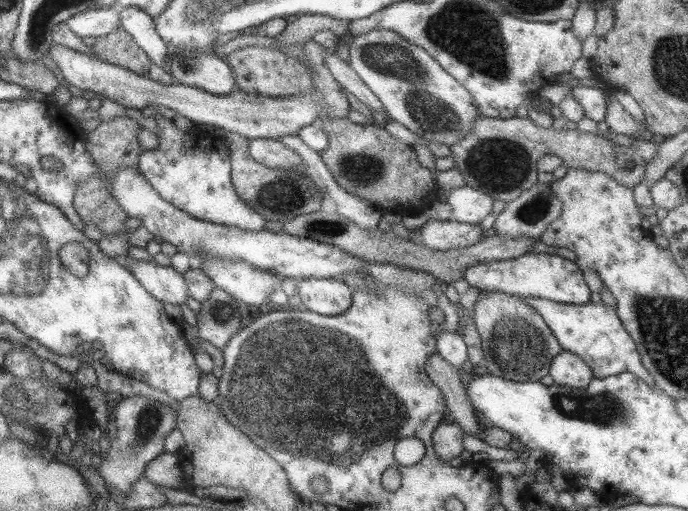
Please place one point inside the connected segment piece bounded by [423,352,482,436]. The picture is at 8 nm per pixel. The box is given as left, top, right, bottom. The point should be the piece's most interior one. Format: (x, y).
(442, 373)

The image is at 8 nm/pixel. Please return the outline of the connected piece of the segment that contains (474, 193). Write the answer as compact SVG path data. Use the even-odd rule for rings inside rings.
M464 185L451 189L446 203L451 208L450 221L479 224L491 213L492 200L486 193Z

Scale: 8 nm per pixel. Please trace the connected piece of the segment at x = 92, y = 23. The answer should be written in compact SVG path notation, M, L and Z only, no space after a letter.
M118 6L85 10L69 16L64 23L77 36L102 37L111 33L115 27L119 27L120 19L117 11Z

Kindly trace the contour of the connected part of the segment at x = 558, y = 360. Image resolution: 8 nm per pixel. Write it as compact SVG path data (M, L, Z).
M563 350L553 357L548 374L555 384L574 389L585 388L593 378L591 369L583 359Z

